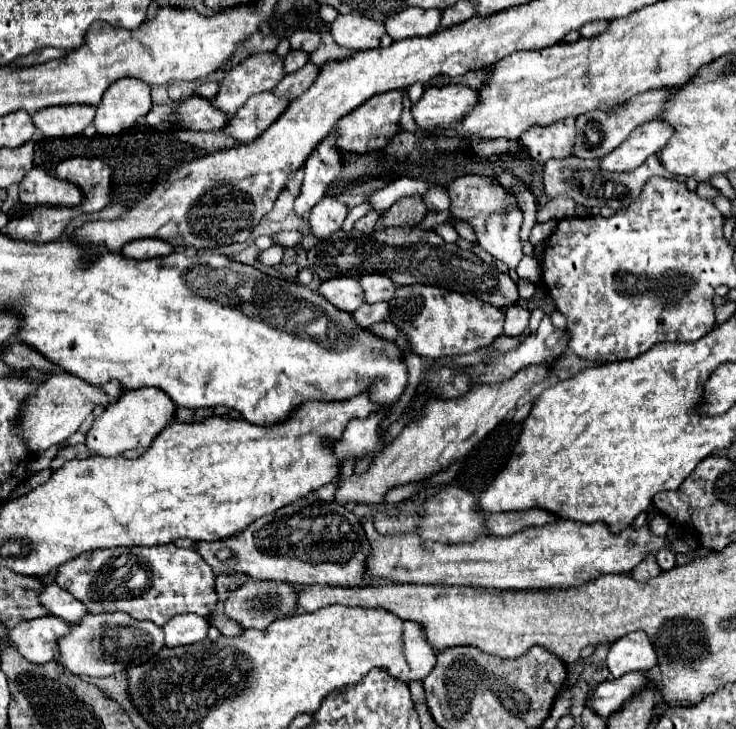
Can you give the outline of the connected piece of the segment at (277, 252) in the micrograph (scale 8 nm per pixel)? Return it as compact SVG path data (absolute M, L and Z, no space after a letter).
M272 245L270 249L266 249L266 251L260 253L260 259L262 259L264 265L276 267L276 265L282 263L282 255L284 255L284 247L280 247L280 245Z

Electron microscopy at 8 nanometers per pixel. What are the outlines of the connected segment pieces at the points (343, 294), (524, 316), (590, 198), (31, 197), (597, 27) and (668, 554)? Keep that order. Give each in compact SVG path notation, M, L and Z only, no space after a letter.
M334 277L320 285L320 295L324 295L332 305L342 311L354 313L364 303L364 289L360 289L356 279L350 277Z
M512 303L508 307L504 307L506 313L506 325L504 325L504 335L516 337L520 333L524 333L528 329L528 319L530 319L530 311L518 303Z
M658 155L648 157L648 161L632 173L608 173L608 171L600 169L598 159L580 159L580 157L552 159L544 165L544 193L550 199L554 199L558 195L566 195L566 197L572 197L578 205L584 205L584 207L612 207L612 209L620 211L620 209L628 207L638 197L644 183L654 175L674 177L672 173L668 173L664 169Z
M34 167L20 183L20 201L24 205L80 205L80 189L72 183Z
M592 21L592 23L584 25L580 29L580 33L582 33L582 37L596 37L596 35L604 33L604 29L608 29L608 21Z
M662 549L660 555L656 555L656 561L658 561L658 565L662 567L662 571L672 569L672 567L674 567L674 551L670 551L670 549Z

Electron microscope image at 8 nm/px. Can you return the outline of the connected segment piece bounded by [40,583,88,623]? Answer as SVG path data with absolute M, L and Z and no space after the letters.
M56 583L44 587L44 593L40 595L40 603L48 607L52 615L68 623L82 621L82 617L88 615L88 607L82 605L82 601L76 601L76 597L72 597L68 591L58 587Z

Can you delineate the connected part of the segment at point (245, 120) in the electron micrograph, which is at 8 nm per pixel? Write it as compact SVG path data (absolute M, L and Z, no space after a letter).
M260 93L250 97L246 105L230 119L226 133L242 143L250 143L264 133L290 105L290 99L276 97L274 93Z

